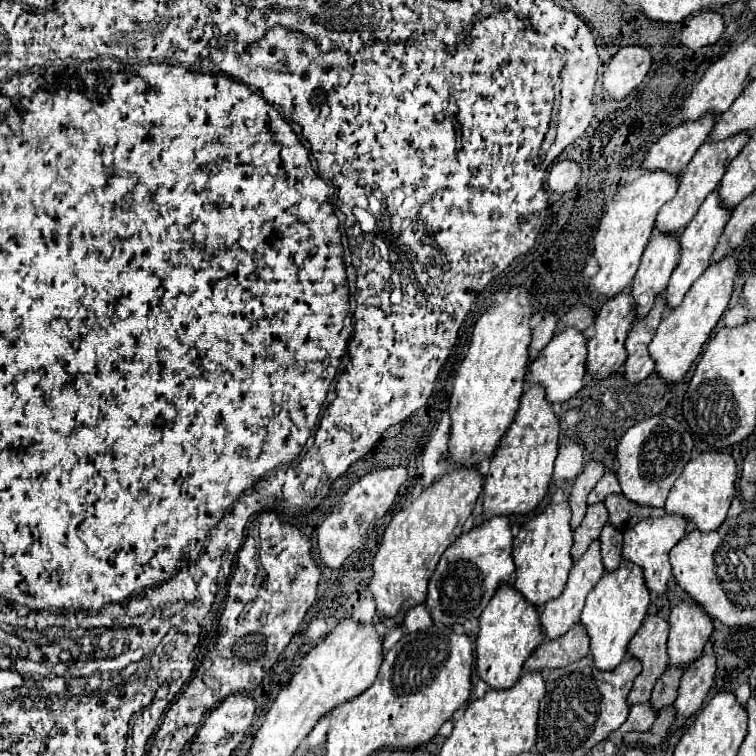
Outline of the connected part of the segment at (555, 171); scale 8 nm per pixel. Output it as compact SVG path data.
M561 160L549 170L549 188L557 194L571 192L581 178L581 168L573 160Z

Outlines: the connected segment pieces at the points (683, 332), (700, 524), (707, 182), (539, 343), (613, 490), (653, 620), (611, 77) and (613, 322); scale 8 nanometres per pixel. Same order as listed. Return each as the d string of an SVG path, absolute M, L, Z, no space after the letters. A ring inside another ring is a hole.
M731 252L727 258L723 258L717 264L711 264L699 280L691 286L691 290L685 294L685 300L681 306L665 316L661 320L651 344L649 344L649 356L655 362L655 372L663 378L667 384L679 384L685 374L689 372L695 358L701 354L703 344L707 342L711 330L717 326L721 314L725 312L731 292L733 292L733 280L737 276L737 256L739 252Z
M703 452L695 460L689 460L673 484L669 498L665 502L665 512L683 516L689 524L693 524L701 532L711 532L721 526L727 518L727 510L735 496L735 480L737 480L737 466L729 454L721 452Z
M737 134L737 136L731 136L731 138L721 140L721 142L709 142L707 140L705 144L701 144L699 150L695 152L695 156L691 158L691 162L687 164L685 172L679 176L679 188L677 188L675 198L659 210L655 228L661 234L679 234L693 220L693 216L697 214L697 210L703 204L703 200L707 198L707 194L711 194L719 186L729 162L739 154L739 150L747 142L749 142L749 134Z
M549 314L549 316L545 316L535 328L533 328L533 334L531 334L531 346L529 346L529 360L533 360L547 344L549 344L549 340L553 338L553 330L555 330L555 326L557 326L557 316L553 316L553 314Z
M607 472L607 474L603 474L603 478L597 482L597 486L591 490L587 504L603 502L609 494L619 494L619 492L621 492L621 488L619 488L619 484L617 484L617 476L615 476L613 472Z
M647 616L641 628L637 630L637 634L631 638L627 652L629 656L635 656L637 660L641 660L643 670L635 678L635 684L631 688L629 706L647 702L657 678L665 672L667 636L669 636L669 624L659 616Z
M623 46L603 74L603 88L613 100L623 100L647 76L651 52L643 46Z
M617 294L615 298L603 302L601 312L595 318L595 336L587 342L587 374L591 374L595 380L603 380L611 374L617 374L623 370L623 362L627 358L625 350L625 338L629 334L629 328L635 320L635 310L633 310L633 298L631 294Z

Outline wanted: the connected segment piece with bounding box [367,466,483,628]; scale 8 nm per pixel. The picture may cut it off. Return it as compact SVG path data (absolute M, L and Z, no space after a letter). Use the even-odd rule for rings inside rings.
M453 466L441 480L437 480L429 488L425 488L421 492L421 496L409 508L405 508L393 516L393 520L385 528L383 542L373 558L373 576L367 582L367 588L375 600L377 622L385 624L387 628L401 628L407 610L425 602L427 582L429 582L441 554L461 536L461 526L471 516L481 490L483 490L483 478L479 476L479 468L469 470L469 468Z

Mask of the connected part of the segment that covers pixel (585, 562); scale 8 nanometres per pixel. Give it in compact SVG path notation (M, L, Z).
M595 540L589 550L581 556L581 560L577 560L569 572L569 580L565 584L565 590L559 598L547 602L545 606L539 608L539 620L543 626L543 632L549 640L555 640L559 636L563 636L569 628L573 628L579 622L579 614L583 610L585 604L585 596L591 592L591 588L597 584L597 580L603 576L603 564L601 564L601 556L599 556L599 540Z

